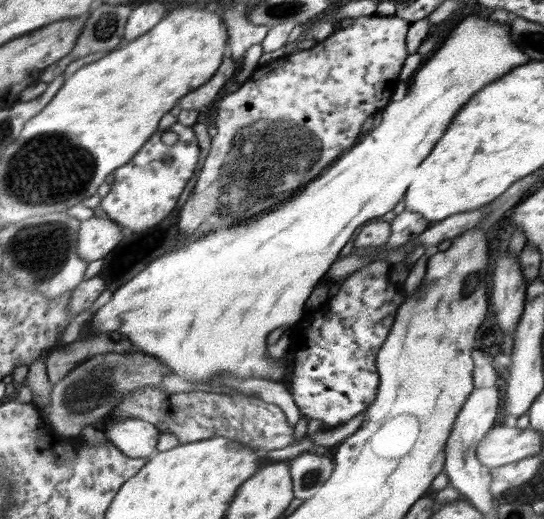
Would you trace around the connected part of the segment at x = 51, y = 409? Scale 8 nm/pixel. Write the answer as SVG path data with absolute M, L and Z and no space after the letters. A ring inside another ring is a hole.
M142 351L133 354L109 352L92 356L53 385L47 409L49 427L58 433L61 440L79 435L79 439L87 445L103 446L108 439L98 425L103 422L105 415L135 389L143 389L147 385L163 389L164 376L172 374L171 368Z

